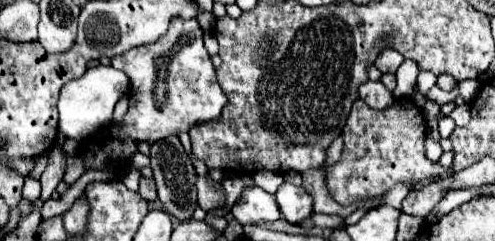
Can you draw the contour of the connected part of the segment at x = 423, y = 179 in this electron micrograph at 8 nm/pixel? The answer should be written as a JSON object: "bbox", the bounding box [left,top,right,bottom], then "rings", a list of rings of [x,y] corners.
{"bbox":[327,99,451,205],"rings":[[[361,99],[353,103],[347,125],[343,127],[343,153],[337,165],[327,171],[327,187],[333,199],[341,205],[385,195],[395,183],[403,181],[411,189],[423,189],[439,177],[451,175],[451,169],[443,169],[439,163],[431,163],[425,157],[425,115],[413,103],[413,99],[397,99],[385,111],[367,107]]]}

